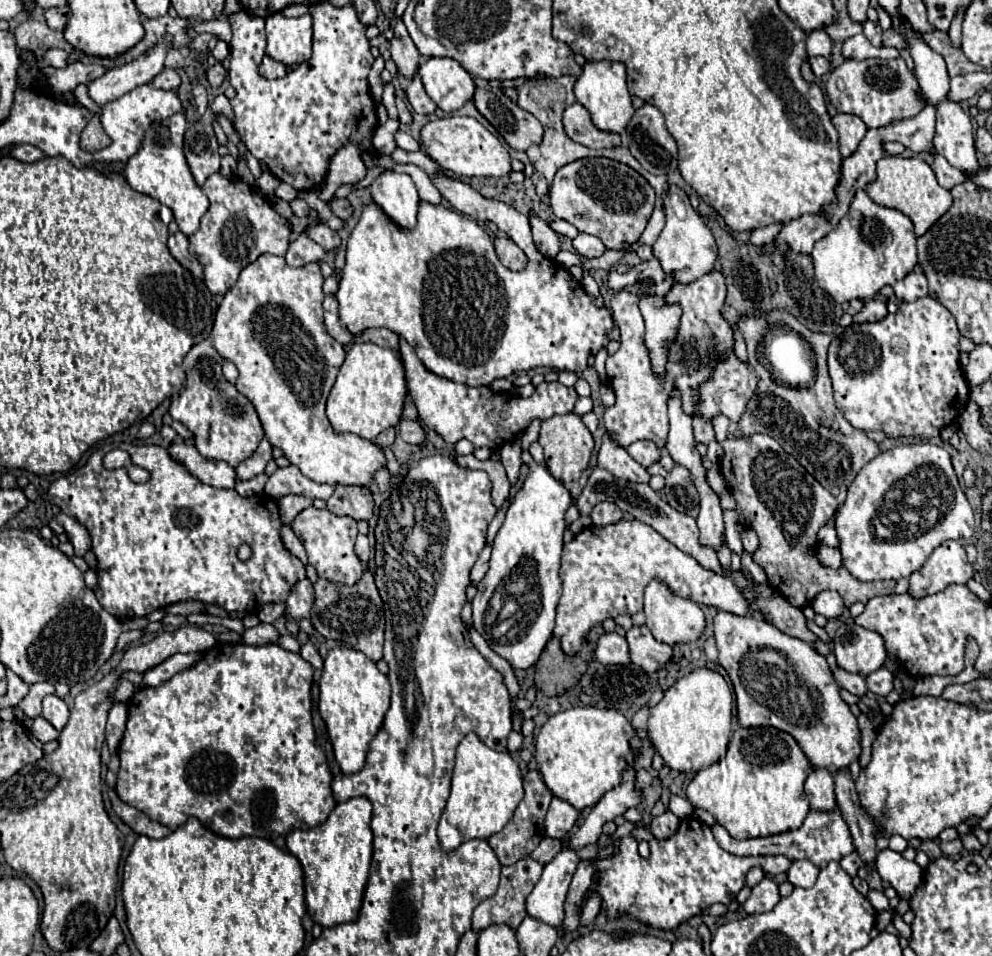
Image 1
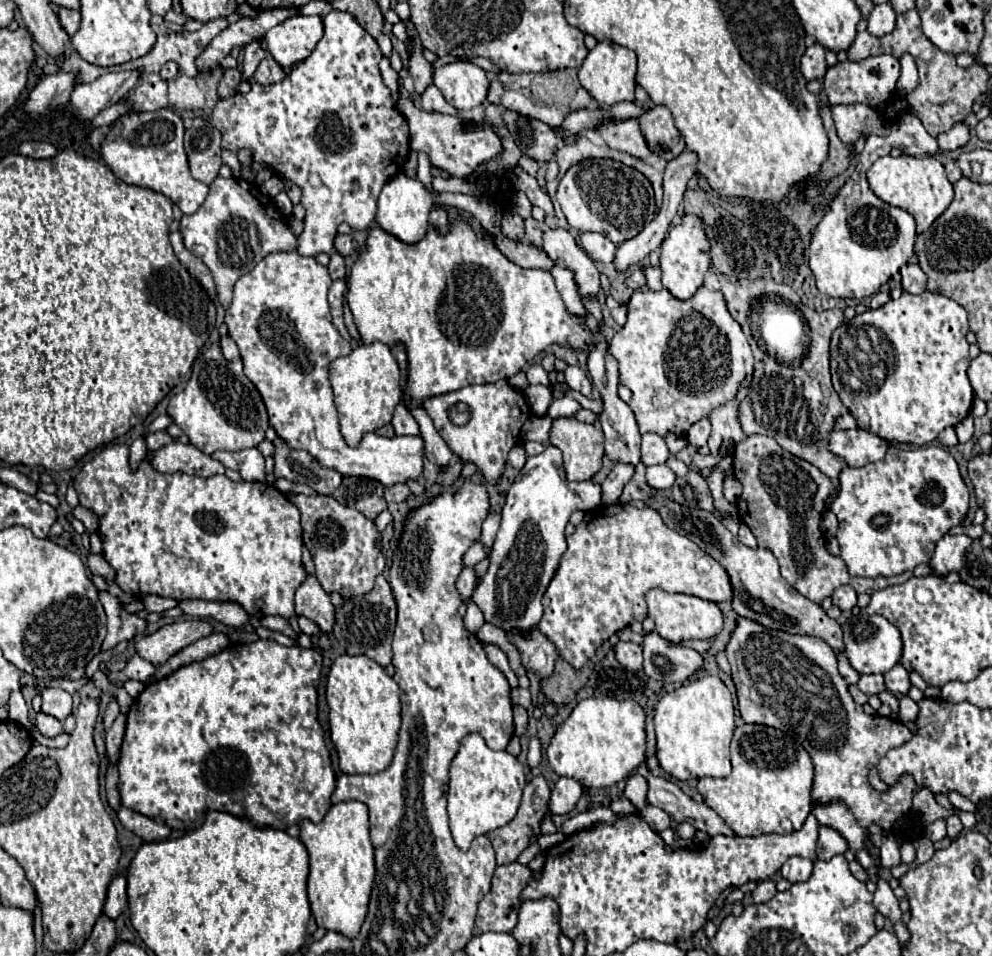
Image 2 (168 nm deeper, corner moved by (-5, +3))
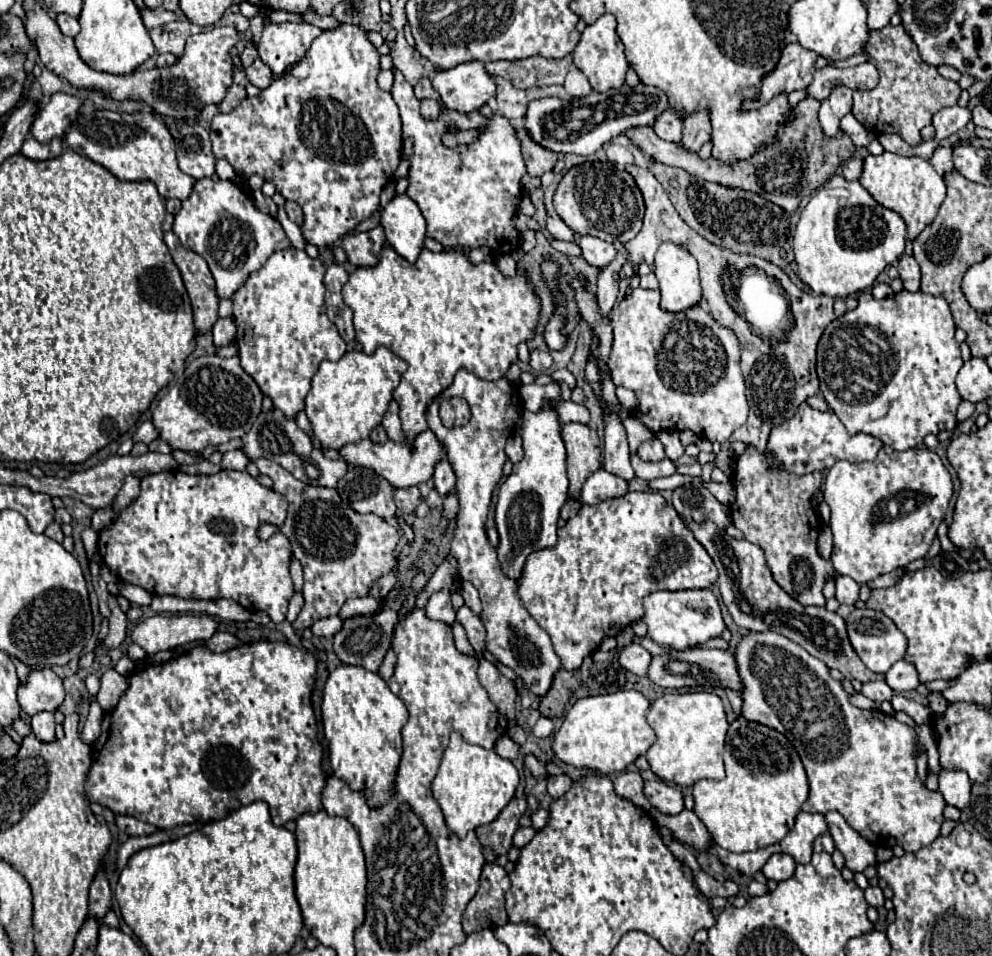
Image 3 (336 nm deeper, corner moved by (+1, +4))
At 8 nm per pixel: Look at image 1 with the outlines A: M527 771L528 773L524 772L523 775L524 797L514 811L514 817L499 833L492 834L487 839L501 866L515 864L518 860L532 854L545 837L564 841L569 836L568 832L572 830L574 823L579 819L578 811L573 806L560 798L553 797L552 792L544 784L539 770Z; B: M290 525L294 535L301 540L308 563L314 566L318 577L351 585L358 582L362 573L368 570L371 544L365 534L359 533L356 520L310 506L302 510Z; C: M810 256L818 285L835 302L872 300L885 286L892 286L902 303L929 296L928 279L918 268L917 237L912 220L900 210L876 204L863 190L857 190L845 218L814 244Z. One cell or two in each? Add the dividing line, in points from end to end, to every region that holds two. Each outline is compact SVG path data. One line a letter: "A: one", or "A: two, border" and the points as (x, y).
A: two, border (553, 797), (544, 817), (543, 827), (545, 836)
B: two, border (359, 533), (354, 540), (353, 552), (363, 562), (367, 563)
C: two, border (917, 268), (901, 280), (898, 280), (893, 287)

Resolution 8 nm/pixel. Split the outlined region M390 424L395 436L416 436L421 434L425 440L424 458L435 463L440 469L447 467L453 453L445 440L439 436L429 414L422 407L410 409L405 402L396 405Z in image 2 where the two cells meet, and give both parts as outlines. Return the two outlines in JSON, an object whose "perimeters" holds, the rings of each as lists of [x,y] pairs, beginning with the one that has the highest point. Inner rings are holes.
{"perimeters":[[[[405,402],[396,405],[390,424],[395,430],[395,436],[416,436],[420,434],[419,424],[409,412]]],[[[422,407],[410,409],[409,412],[417,420],[420,428],[420,434],[425,440],[424,458],[435,463],[440,469],[447,467],[453,457],[453,453],[445,440],[439,436],[429,414]]]]}

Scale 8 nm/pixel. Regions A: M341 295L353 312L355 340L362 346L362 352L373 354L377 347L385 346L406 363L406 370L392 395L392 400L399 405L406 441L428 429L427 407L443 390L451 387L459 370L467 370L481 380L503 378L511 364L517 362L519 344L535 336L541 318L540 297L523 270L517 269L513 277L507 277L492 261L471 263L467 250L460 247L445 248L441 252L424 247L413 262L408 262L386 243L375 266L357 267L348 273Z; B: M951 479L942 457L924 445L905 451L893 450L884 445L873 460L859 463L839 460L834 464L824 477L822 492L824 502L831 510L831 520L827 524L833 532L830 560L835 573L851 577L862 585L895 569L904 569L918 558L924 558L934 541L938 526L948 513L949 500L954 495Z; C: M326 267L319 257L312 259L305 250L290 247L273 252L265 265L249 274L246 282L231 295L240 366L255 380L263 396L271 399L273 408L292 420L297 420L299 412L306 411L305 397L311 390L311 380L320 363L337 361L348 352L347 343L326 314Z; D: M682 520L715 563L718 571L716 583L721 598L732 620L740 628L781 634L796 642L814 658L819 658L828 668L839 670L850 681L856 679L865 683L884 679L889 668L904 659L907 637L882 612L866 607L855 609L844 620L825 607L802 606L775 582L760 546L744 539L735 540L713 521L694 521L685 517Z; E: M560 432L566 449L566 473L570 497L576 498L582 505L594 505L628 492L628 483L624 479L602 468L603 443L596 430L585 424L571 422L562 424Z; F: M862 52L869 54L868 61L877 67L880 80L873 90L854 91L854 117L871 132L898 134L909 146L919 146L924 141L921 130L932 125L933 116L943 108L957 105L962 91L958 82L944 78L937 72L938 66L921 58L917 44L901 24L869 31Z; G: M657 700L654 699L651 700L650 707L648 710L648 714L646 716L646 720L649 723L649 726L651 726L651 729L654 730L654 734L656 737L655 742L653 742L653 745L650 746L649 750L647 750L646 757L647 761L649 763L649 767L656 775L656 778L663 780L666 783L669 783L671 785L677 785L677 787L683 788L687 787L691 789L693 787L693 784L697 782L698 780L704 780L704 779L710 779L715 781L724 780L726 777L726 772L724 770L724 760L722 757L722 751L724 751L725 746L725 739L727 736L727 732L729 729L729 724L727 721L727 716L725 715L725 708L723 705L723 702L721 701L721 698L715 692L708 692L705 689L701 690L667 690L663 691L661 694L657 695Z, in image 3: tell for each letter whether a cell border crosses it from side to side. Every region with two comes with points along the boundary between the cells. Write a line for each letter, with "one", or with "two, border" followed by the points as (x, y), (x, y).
A: one
B: one
C: one
D: two, border (845, 620), (848, 640), (856, 655), (872, 671), (883, 675)
E: two, border (601, 466), (585, 480), (577, 497)
F: one
G: one

